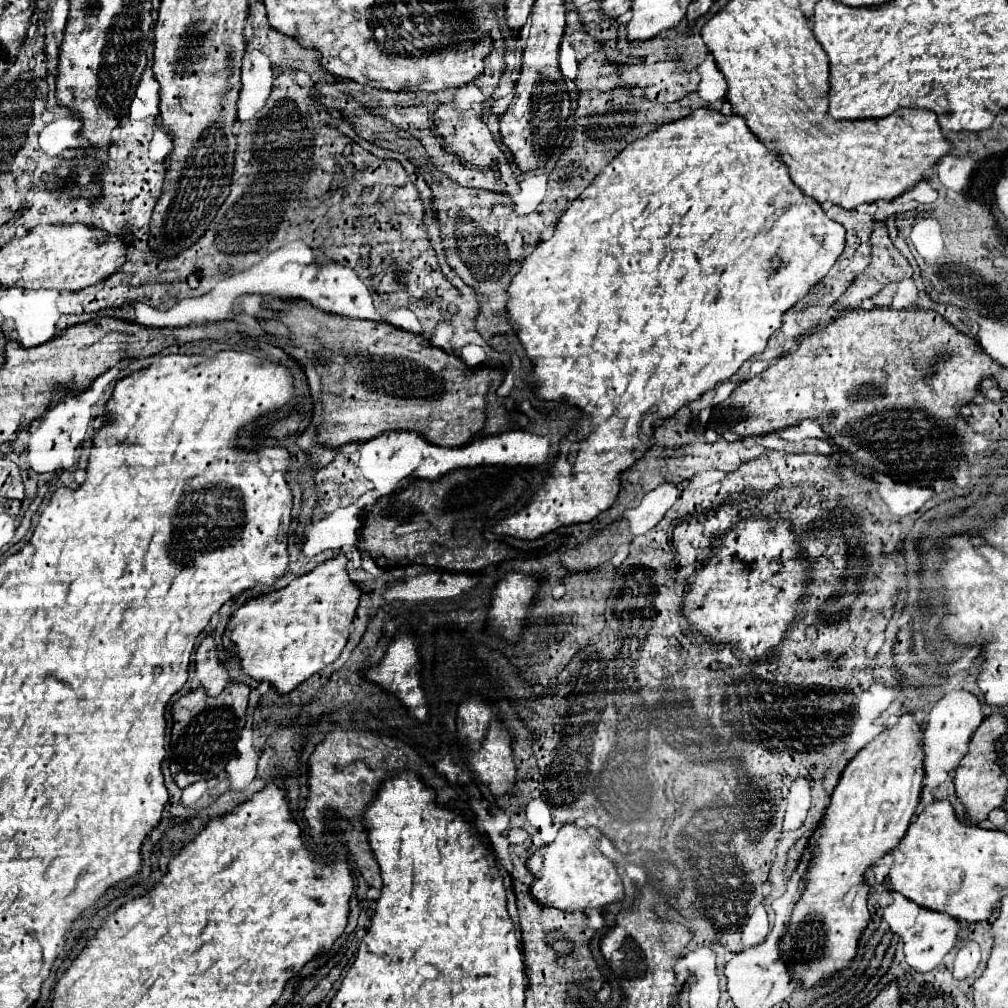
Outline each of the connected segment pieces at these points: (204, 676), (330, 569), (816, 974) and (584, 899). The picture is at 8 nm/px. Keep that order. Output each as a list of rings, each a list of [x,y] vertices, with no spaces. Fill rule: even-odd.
[[[207,634],[203,644],[195,654],[195,676],[199,686],[207,692],[207,696],[217,696],[227,686],[227,670],[225,660],[219,660],[217,648],[213,644],[213,634]]]
[[[339,554],[319,564],[313,572],[293,580],[283,590],[245,602],[239,610],[235,610],[235,614],[231,616],[225,628],[225,634],[223,634],[225,656],[239,658],[241,670],[247,676],[251,676],[255,682],[269,682],[279,694],[287,694],[295,690],[309,676],[313,676],[327,664],[335,662],[347,644],[349,628],[351,628],[355,610],[359,604],[359,596],[361,596],[359,586],[349,580],[345,564],[347,564],[347,558]]]
[[[903,714],[895,726],[879,734],[873,742],[857,752],[857,756],[847,764],[841,774],[841,780],[831,796],[831,802],[823,816],[823,828],[815,838],[815,856],[811,856],[811,868],[807,868],[807,878],[803,880],[803,892],[795,902],[791,920],[781,938],[781,960],[787,964],[789,974],[805,990],[811,990],[819,984],[825,984],[837,972],[849,968],[849,962],[857,956],[857,942],[871,922],[867,908],[867,898],[871,892],[865,872],[873,866],[873,860],[891,852],[899,840],[905,836],[909,822],[919,804],[921,782],[925,778],[923,770],[923,744],[921,730],[913,714]]]
[[[565,824],[555,842],[539,848],[527,860],[529,872],[535,876],[531,894],[543,906],[553,906],[563,912],[575,912],[585,908],[599,908],[611,902],[623,900],[623,882],[617,874],[615,864],[599,850],[599,840],[585,828]]]

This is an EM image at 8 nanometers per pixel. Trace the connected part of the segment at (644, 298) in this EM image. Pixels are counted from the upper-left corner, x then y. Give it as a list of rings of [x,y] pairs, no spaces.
[[[701,108],[695,110],[691,116],[671,124],[663,124],[649,136],[629,144],[619,156],[611,160],[611,164],[607,164],[595,176],[595,180],[583,190],[583,194],[571,202],[571,206],[559,218],[553,236],[541,242],[523,260],[521,270],[509,284],[509,302],[505,314],[533,364],[527,382],[531,382],[539,400],[563,400],[583,410],[585,416],[579,416],[573,422],[573,428],[561,439],[557,460],[553,460],[543,480],[543,486],[535,492],[529,504],[517,514],[501,520],[493,528],[493,532],[521,540],[537,540],[549,532],[555,532],[561,526],[591,522],[601,512],[609,510],[619,494],[619,474],[627,468],[633,468],[639,456],[643,456],[655,444],[653,430],[659,426],[659,420],[675,416],[681,406],[699,400],[707,390],[715,388],[719,382],[729,380],[745,360],[763,352],[771,334],[781,328],[783,314],[823,280],[823,276],[841,256],[843,248],[843,226],[829,220],[821,206],[805,196],[791,182],[787,166],[775,156],[775,152],[771,152],[765,144],[757,140],[757,136],[747,128],[741,116],[723,116],[719,112]]]

